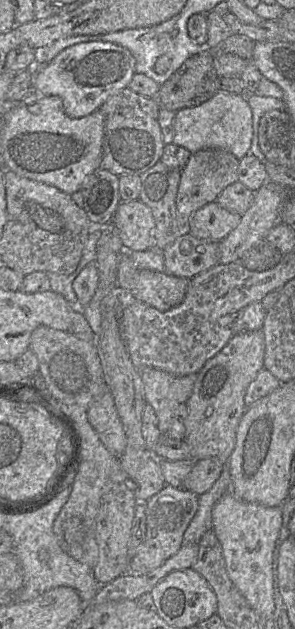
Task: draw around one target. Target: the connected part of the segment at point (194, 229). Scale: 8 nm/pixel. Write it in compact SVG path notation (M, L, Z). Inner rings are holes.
M210 202L191 216L188 232L199 239L220 242L239 225L241 218L217 202Z

